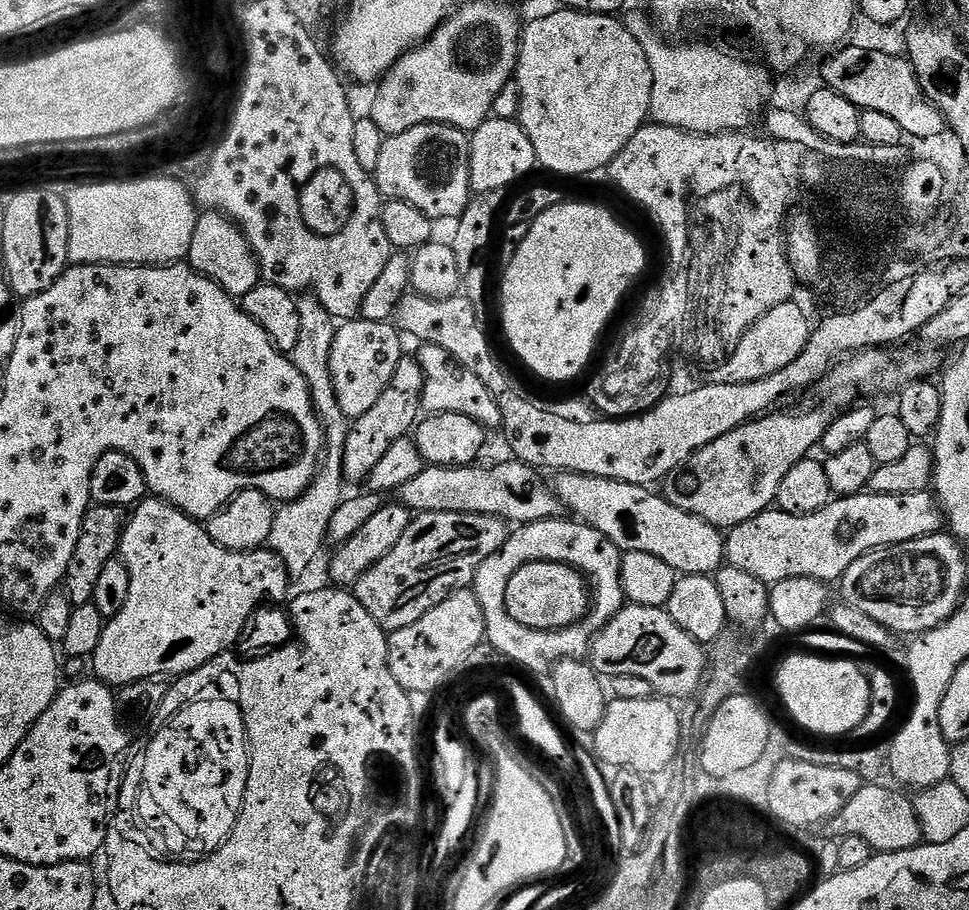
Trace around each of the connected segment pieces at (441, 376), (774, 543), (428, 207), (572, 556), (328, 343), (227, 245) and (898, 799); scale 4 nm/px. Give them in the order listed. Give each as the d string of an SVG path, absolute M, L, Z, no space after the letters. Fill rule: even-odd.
M425 344L419 349L418 359L424 371L424 403L429 413L445 412L446 414L466 414L484 425L485 429L499 429L502 425L502 410L498 410L498 402L494 402L494 394L470 370L466 370L451 354L442 350L437 344Z
M865 490L857 496L833 499L831 504L809 516L791 516L779 510L760 512L727 533L724 554L731 567L746 570L746 574L754 574L754 578L769 586L790 578L814 578L833 582L832 580L839 581L846 570L850 570L850 566L858 562L858 558L874 550L889 548L923 536L934 536L943 533L945 528L946 521L939 499L931 491L918 494L878 494Z
M423 124L406 130L406 134L387 137L374 173L381 197L410 202L433 222L455 221L474 195L470 182L471 149L469 133L449 124Z
M562 517L519 525L500 551L490 554L490 558L478 566L478 574L474 574L470 585L470 591L478 598L478 606L482 606L487 642L505 656L509 665L517 664L528 672L548 674L562 660L584 660L589 655L592 640L626 606L621 582L622 556L620 548L600 530L583 521ZM535 561L567 564L584 574L591 591L591 607L584 619L568 628L548 631L527 628L507 613L507 583L520 567Z
M301 295L296 305L299 319L298 346L294 346L290 358L294 366L298 366L302 378L306 378L310 398L324 427L325 449L322 463L308 489L297 500L289 500L277 507L274 530L270 530L267 547L278 554L278 558L282 558L282 562L288 567L289 577L292 578L304 576L311 570L312 563L319 558L320 551L328 540L330 520L346 498L342 460L346 450L346 434L350 427L348 417L342 414L342 406L338 406L338 394L334 392L334 378L330 374L330 350L334 347L338 321L314 295Z
M205 211L194 226L194 238L190 238L190 250L187 263L196 272L213 280L222 290L226 290L234 298L243 298L262 282L260 264L248 244L244 233L219 212Z
M868 782L861 786L858 794L854 794L854 798L850 798L846 806L842 806L840 813L828 821L827 831L832 831L831 835L836 838L863 838L865 842L870 842L873 853L876 854L917 848L922 842L922 833L915 803L911 799L907 800L903 791L895 792L878 783Z

